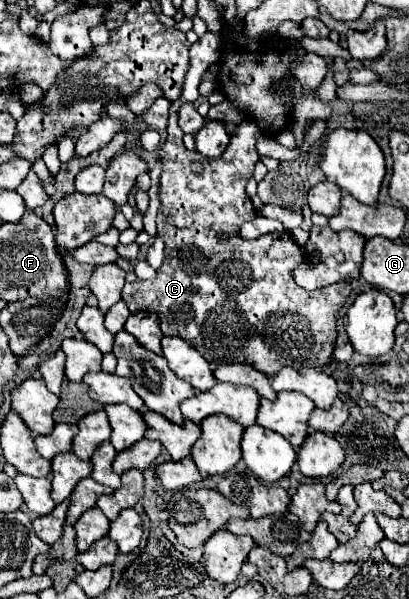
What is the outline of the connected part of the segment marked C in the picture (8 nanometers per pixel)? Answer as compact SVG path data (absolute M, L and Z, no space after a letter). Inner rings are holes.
M207 31L199 39L199 43L191 45L189 57L191 69L185 75L185 93L181 101L173 103L173 117L169 117L167 125L169 135L159 151L159 157L163 159L163 173L159 181L161 207L157 213L157 237L165 241L165 261L157 269L155 279L127 283L123 287L123 301L127 303L131 313L141 309L157 313L161 319L163 335L181 337L189 341L209 363L215 365L233 361L251 363L255 369L261 369L261 373L267 373L267 377L271 377L285 365L293 369L323 367L331 361L337 337L337 313L341 311L351 293L351 283L337 281L333 287L307 291L299 287L293 279L293 271L305 259L299 245L288 231L261 235L253 241L243 239L239 235L241 225L245 221L255 219L255 207L245 193L245 183L253 175L253 167L259 161L255 143L261 137L261 129L257 127L257 123L249 119L239 123L223 155L211 159L213 163L211 167L207 167L207 173L203 177L191 171L189 163L195 159L195 151L189 151L183 145L183 131L177 125L177 109L183 103L195 103L199 99L199 83L207 67L211 65L211 61L221 59L221 45L217 37Z

